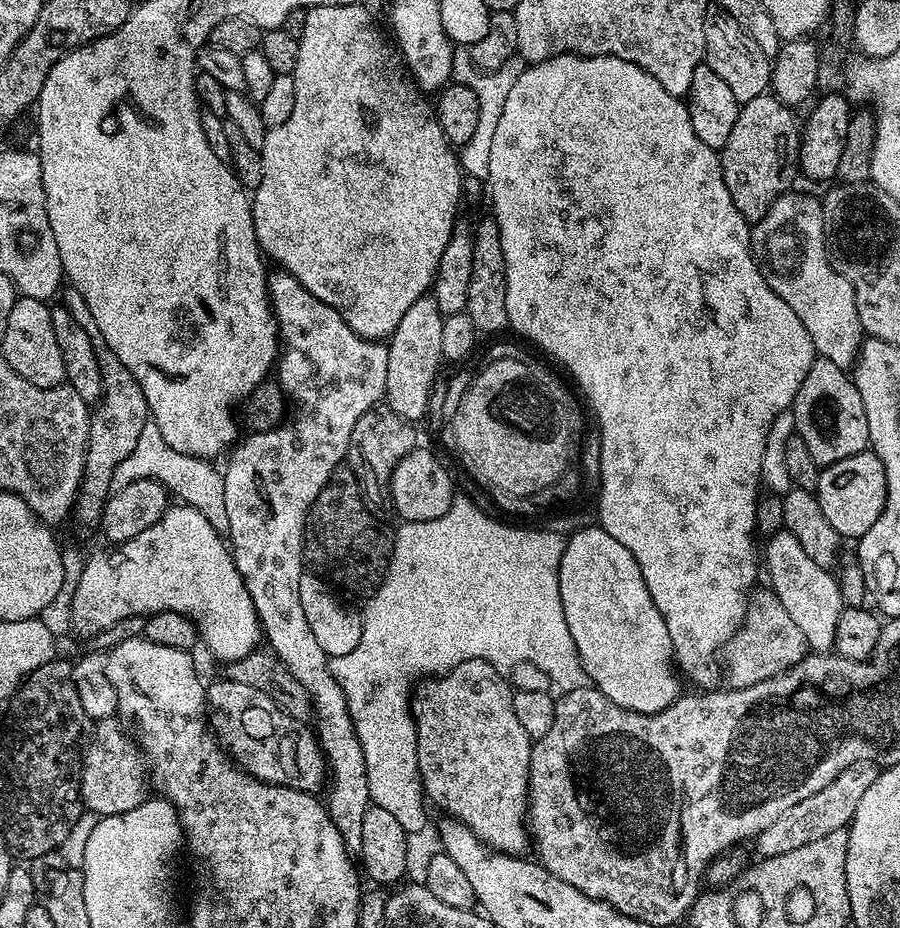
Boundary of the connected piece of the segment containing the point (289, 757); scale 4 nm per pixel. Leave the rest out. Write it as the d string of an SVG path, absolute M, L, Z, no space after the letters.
M227 678L209 683L206 688L206 719L213 736L220 742L229 756L245 772L258 778L263 784L284 784L287 788L297 788L303 792L319 793L326 784L326 761L320 742L307 723L297 722L288 712L284 712L262 690L254 690L243 682Z

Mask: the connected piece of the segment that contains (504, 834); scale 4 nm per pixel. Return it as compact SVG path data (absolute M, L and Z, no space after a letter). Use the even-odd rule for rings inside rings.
M463 660L458 666L454 666L443 676L425 678L419 681L414 695L410 700L412 718L416 721L416 741L418 742L418 770L420 780L424 784L424 794L429 801L432 800L453 820L460 820L472 833L478 837L483 844L488 845L493 852L504 852L507 856L518 856L527 853L530 848L530 832L526 827L528 814L528 775L530 774L530 754L534 741L526 734L526 730L518 722L514 714L514 702L512 694L513 685L510 686L504 681L505 673L501 669L490 666L485 660Z

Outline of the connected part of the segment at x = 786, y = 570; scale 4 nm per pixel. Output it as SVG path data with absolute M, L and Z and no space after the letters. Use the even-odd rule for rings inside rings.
M781 531L767 537L762 548L762 564L768 567L768 580L773 594L782 602L786 614L802 630L809 649L816 654L828 654L833 651L835 631L838 627L839 616L846 607L840 593L840 581L829 569L818 566L802 550L798 538L794 534Z

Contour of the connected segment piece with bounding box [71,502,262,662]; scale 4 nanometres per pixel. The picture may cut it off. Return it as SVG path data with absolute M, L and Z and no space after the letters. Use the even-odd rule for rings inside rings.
M183 502L169 507L163 518L154 522L154 526L142 530L138 538L130 538L115 546L104 546L101 552L85 559L82 576L74 593L71 631L92 636L114 627L122 618L134 615L150 617L159 612L177 612L191 617L202 644L223 662L231 662L247 652L257 651L256 639L259 641L262 636L252 599L232 561L225 537L214 530L206 514Z

